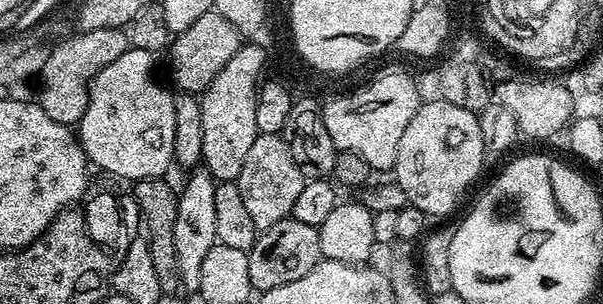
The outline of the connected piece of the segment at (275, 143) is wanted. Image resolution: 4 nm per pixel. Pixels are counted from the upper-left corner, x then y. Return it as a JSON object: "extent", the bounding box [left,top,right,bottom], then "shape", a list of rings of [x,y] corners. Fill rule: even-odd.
{"extent":[235,132,305,233],"shape":[[[262,132],[255,138],[255,142],[251,142],[251,151],[243,161],[243,170],[239,170],[235,181],[258,233],[266,232],[268,228],[275,226],[275,222],[292,217],[295,201],[305,182],[305,175],[299,170],[299,166],[295,166],[295,158],[291,158],[291,150],[284,135],[276,132]]]}

